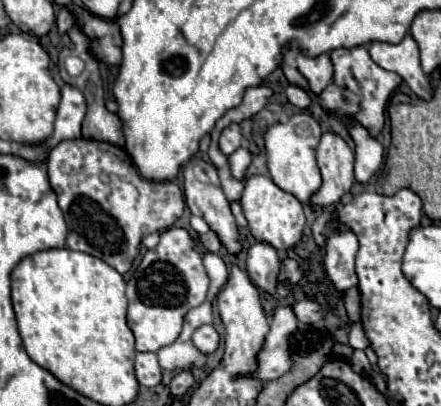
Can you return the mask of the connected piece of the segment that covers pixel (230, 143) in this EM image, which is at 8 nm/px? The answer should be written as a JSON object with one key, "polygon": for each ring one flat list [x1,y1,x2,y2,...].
{"polygon":[[231,124,227,126,223,132,221,132,221,138,219,138,219,150,225,154,225,156,231,156,239,146,241,146,241,128,239,124]]}

